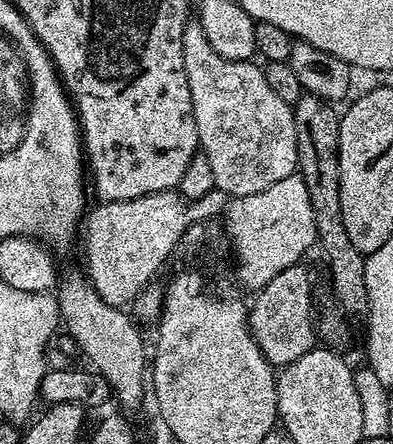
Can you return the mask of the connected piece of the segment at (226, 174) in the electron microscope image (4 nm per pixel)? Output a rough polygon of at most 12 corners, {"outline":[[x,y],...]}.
{"outline":[[197,20],[181,48],[215,189],[296,173],[295,111]]}

